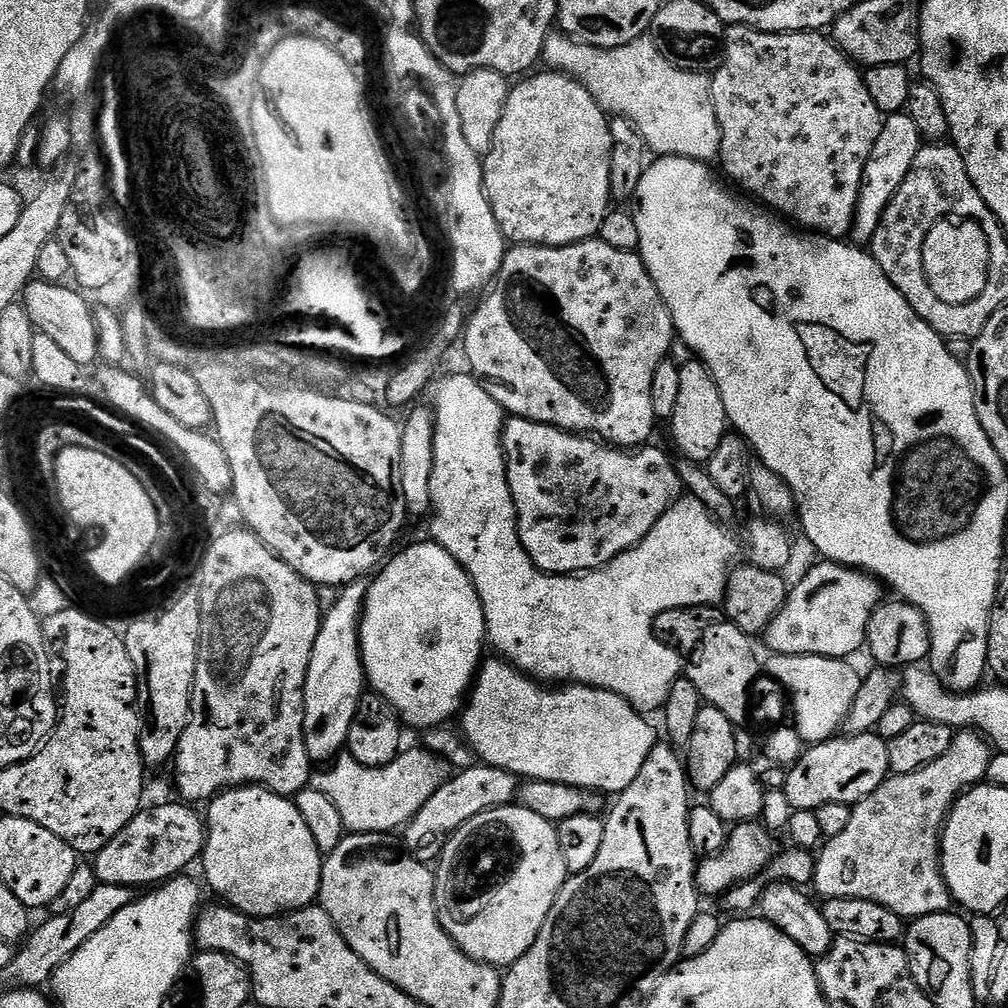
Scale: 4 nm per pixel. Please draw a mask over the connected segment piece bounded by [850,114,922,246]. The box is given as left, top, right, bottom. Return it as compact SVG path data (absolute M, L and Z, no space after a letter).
M892 114L885 119L882 134L878 134L878 142L874 142L874 150L870 150L870 158L862 174L858 206L850 233L851 243L857 246L871 245L886 206L892 201L894 194L898 194L898 186L906 182L906 174L910 174L914 158L918 158L921 147L922 137L918 134L918 126L914 126L914 118L906 114Z

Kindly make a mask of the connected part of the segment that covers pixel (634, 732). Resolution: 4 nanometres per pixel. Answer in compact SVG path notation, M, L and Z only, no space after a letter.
M503 658L485 659L481 663L480 671L476 674L476 679L470 689L470 695L466 700L466 707L463 709L462 715L459 717L460 728L463 739L467 740L469 748L483 763L501 768L507 772L512 772L516 777L523 778L525 781L542 781L566 786L582 788L588 792L599 794L619 794L626 790L626 786L630 786L630 782L634 782L634 778L638 778L638 770L642 770L646 758L650 758L650 750L654 750L654 746L658 742L658 732L647 724L645 717L636 711L634 706L630 706L630 702L623 700L618 694L614 694L610 690L602 690L601 688L592 688L589 684L581 684L579 682L568 682L563 686L549 686L547 683L534 680L520 669L509 664Z

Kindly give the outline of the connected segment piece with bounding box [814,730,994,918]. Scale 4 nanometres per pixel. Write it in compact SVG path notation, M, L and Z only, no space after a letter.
M960 730L953 735L950 750L946 750L938 762L930 762L930 766L922 766L922 770L914 770L914 774L889 775L882 786L874 790L874 794L855 804L846 830L831 837L819 849L816 856L815 895L824 900L858 898L866 902L878 902L878 906L886 906L886 910L902 918L949 911L954 901L940 869L940 834L957 800L969 788L984 780L986 766L990 766L993 754L989 741L979 732Z

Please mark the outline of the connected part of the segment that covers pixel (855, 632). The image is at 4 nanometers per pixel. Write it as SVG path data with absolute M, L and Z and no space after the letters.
M819 562L789 589L788 598L763 633L768 652L780 656L849 659L865 647L872 611L883 601L883 587L874 576L844 564Z

